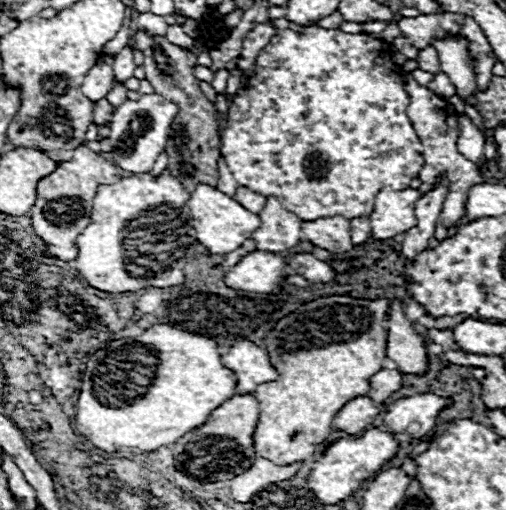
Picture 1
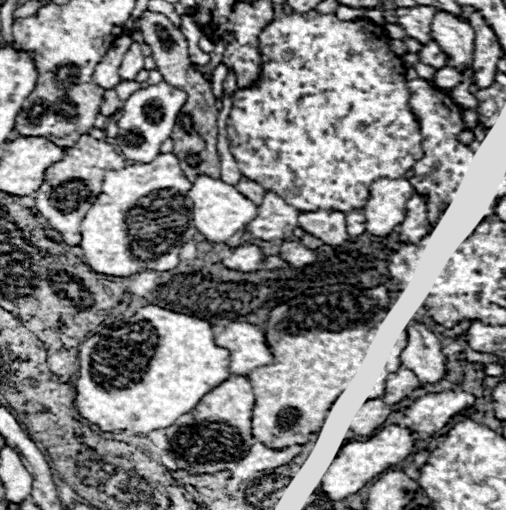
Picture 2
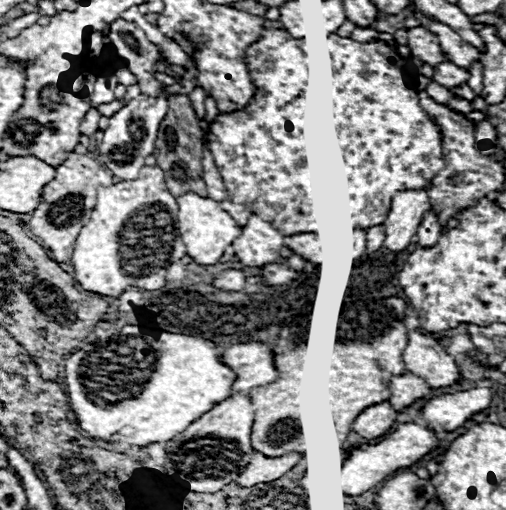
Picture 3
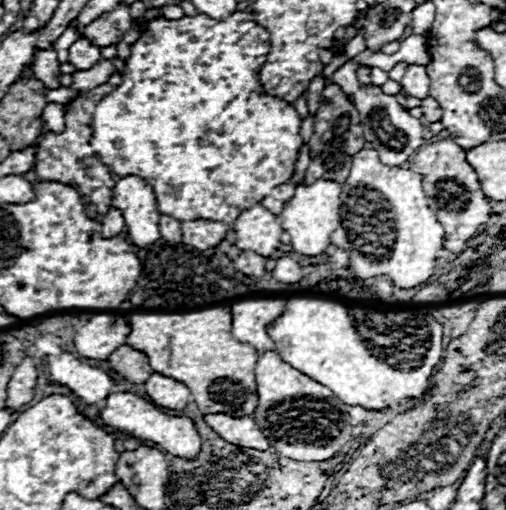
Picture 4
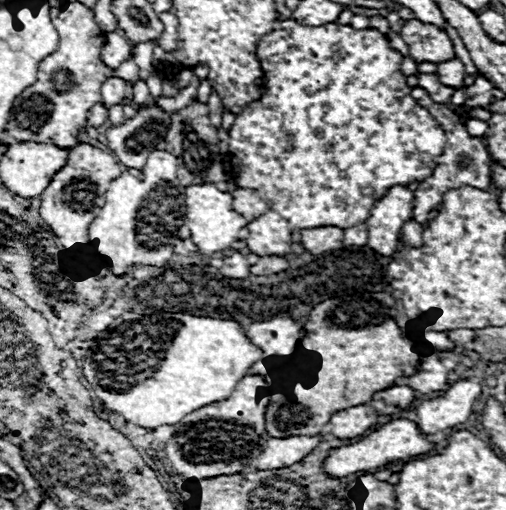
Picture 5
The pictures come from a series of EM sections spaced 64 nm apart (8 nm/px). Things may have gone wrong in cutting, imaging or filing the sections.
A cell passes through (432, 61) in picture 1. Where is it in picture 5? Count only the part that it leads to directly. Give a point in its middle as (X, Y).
(452, 74)

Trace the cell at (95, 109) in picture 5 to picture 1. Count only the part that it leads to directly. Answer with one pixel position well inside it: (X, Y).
(103, 111)

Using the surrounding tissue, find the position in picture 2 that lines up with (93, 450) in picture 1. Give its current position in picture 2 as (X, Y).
(87, 434)

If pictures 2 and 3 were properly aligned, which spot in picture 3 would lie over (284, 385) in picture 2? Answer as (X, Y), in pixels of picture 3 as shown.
(278, 402)

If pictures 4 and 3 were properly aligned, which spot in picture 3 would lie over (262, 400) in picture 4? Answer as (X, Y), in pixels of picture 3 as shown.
(251, 436)

